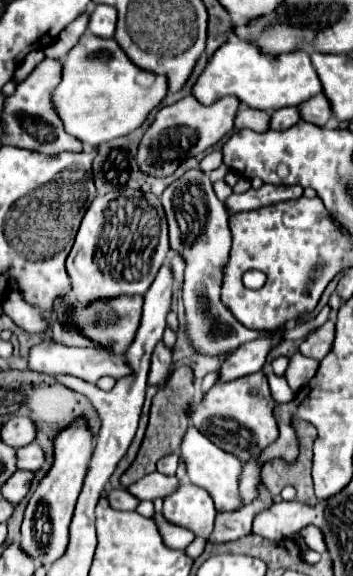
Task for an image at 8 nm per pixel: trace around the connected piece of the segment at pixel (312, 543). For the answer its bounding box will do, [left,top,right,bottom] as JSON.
[296,525,326,553]

